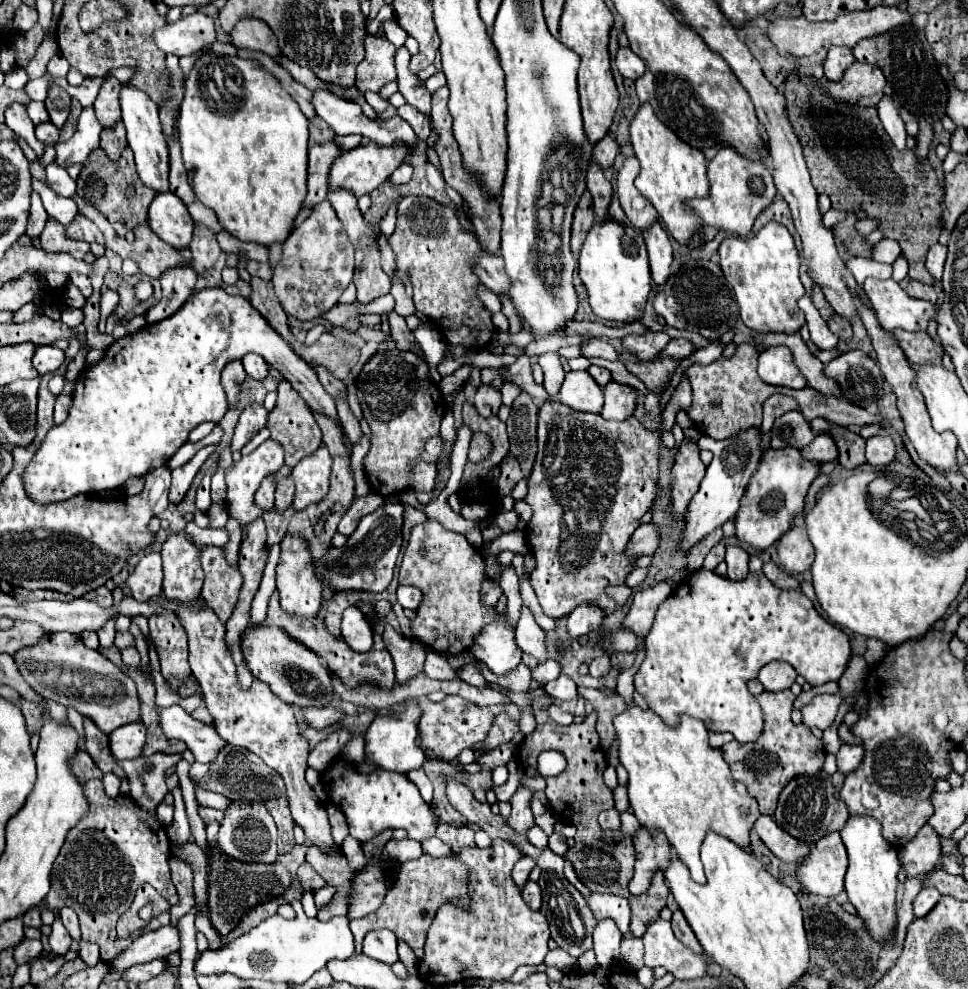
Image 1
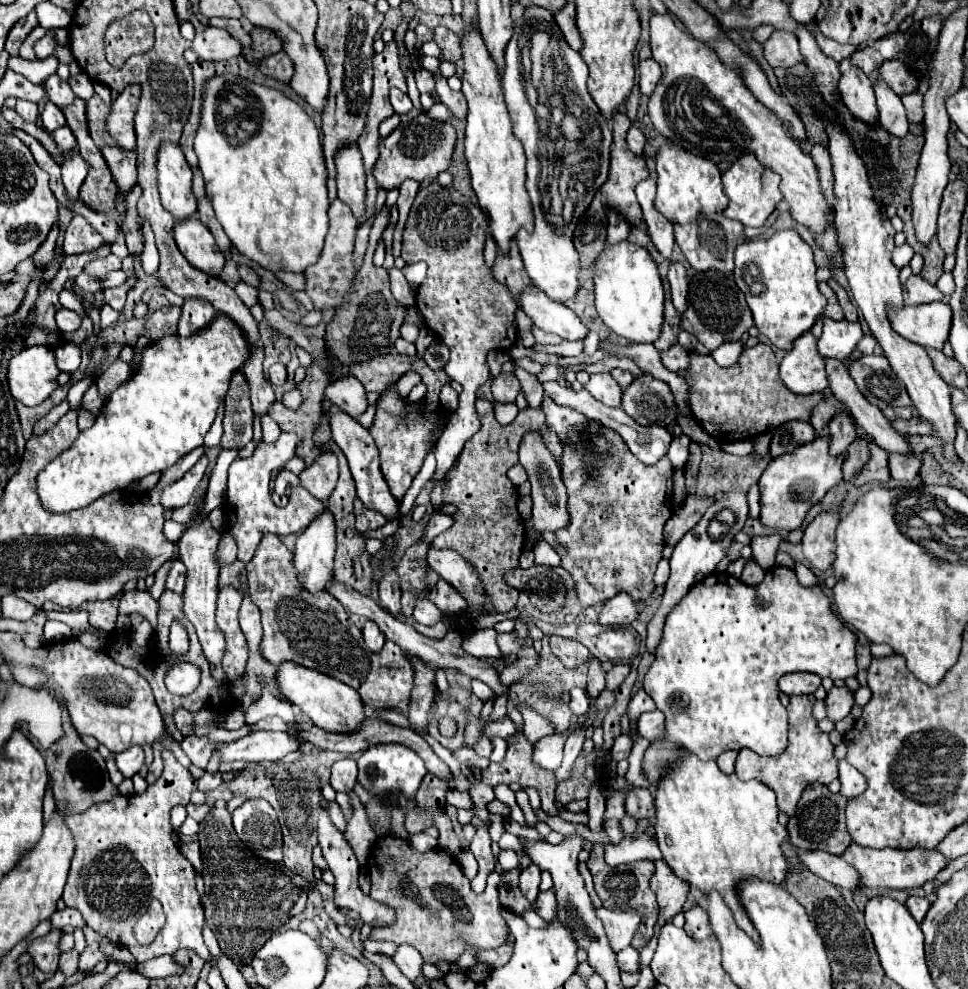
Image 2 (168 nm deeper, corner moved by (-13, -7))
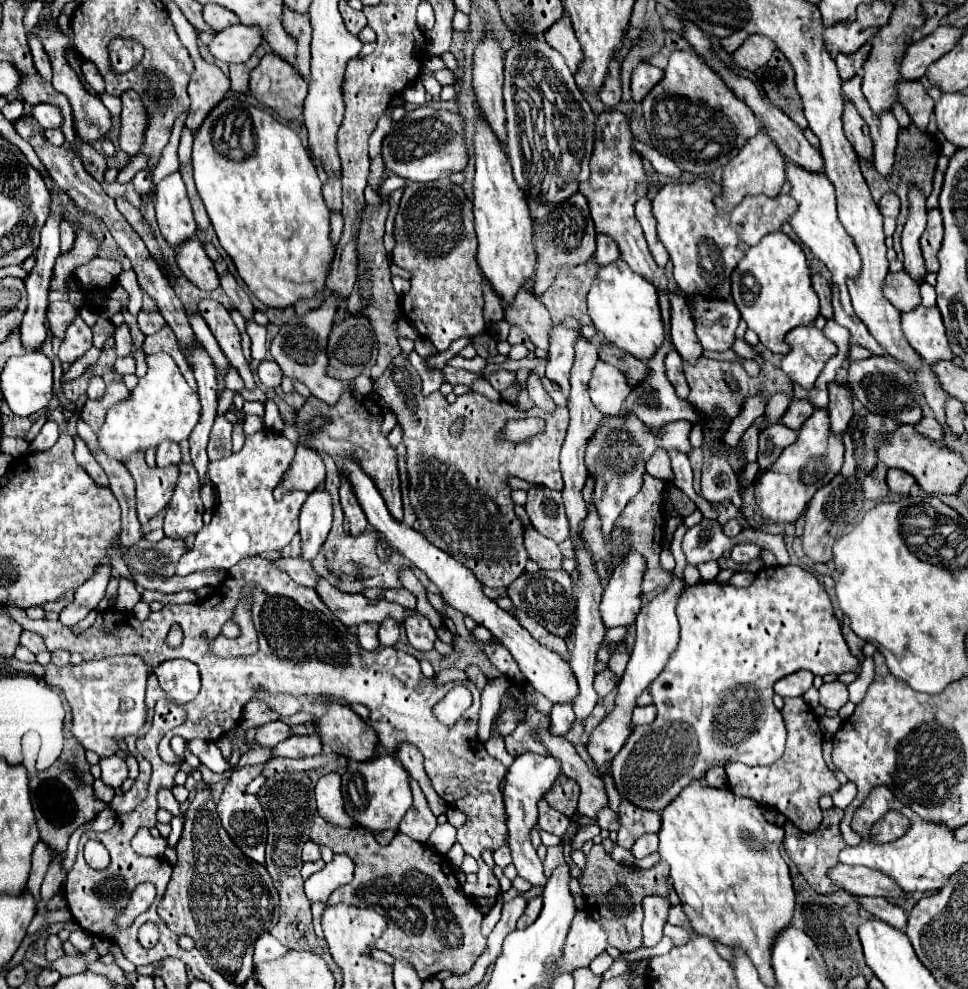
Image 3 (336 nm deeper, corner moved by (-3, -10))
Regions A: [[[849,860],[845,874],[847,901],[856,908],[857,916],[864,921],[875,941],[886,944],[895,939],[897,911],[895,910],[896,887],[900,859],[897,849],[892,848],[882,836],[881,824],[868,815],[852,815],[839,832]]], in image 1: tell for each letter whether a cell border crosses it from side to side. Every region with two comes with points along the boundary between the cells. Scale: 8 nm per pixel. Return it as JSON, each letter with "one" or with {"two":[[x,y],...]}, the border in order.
{"A":"one"}

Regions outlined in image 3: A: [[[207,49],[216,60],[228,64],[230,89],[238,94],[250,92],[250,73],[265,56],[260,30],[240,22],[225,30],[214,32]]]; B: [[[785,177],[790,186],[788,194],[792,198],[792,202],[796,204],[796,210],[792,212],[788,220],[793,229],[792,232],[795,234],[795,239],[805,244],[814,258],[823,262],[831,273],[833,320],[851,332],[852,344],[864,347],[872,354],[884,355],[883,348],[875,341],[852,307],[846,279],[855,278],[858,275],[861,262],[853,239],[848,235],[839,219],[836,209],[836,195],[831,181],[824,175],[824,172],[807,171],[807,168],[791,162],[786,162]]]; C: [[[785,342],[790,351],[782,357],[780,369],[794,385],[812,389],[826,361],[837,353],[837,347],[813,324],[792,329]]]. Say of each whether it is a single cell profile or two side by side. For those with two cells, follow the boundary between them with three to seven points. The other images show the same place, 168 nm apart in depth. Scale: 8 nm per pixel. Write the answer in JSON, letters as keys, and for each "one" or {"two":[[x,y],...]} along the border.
{"A":{"two":[[259,46],[246,61],[230,62],[228,64]]},"B":"one","C":"one"}

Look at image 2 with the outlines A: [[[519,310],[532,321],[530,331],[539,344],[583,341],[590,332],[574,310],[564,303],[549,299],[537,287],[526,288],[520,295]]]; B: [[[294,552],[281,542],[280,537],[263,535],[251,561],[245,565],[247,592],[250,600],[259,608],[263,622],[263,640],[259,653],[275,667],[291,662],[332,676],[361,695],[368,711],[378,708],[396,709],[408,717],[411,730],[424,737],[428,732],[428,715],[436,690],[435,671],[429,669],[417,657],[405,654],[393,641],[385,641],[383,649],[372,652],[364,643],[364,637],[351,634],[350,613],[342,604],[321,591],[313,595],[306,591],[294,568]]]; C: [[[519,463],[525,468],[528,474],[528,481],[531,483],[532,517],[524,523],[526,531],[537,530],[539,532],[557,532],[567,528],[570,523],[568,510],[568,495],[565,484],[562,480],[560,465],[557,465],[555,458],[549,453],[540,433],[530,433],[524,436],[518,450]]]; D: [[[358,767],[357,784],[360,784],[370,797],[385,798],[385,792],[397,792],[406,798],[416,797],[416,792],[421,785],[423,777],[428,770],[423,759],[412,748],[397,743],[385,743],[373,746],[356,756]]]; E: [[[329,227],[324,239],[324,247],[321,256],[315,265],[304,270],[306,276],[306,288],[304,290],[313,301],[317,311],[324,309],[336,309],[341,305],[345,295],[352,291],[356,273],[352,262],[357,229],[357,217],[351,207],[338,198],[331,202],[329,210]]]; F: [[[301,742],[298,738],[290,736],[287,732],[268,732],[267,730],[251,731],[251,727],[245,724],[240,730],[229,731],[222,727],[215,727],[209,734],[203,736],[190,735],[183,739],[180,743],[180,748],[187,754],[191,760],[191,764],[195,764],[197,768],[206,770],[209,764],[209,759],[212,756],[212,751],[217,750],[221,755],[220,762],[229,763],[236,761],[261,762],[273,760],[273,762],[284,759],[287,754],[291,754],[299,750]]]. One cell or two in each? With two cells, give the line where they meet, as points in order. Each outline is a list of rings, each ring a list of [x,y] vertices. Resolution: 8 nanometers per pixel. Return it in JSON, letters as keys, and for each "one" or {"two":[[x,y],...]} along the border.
{"A":{"two":[[532,325],[536,325],[544,331],[556,333],[562,340]]},"B":{"two":[[410,657],[414,675],[408,716]]},"C":"one","D":"one","E":"one","F":{"two":[[251,732],[235,740],[219,742],[214,747],[215,749]]}}

